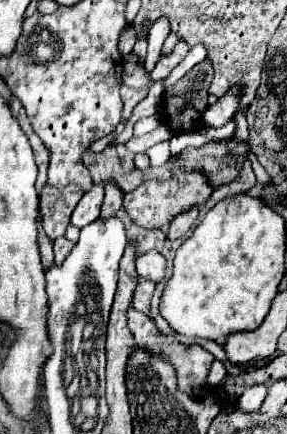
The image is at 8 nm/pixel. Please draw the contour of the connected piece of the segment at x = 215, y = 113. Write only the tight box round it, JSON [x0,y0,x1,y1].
[201,87,239,127]

